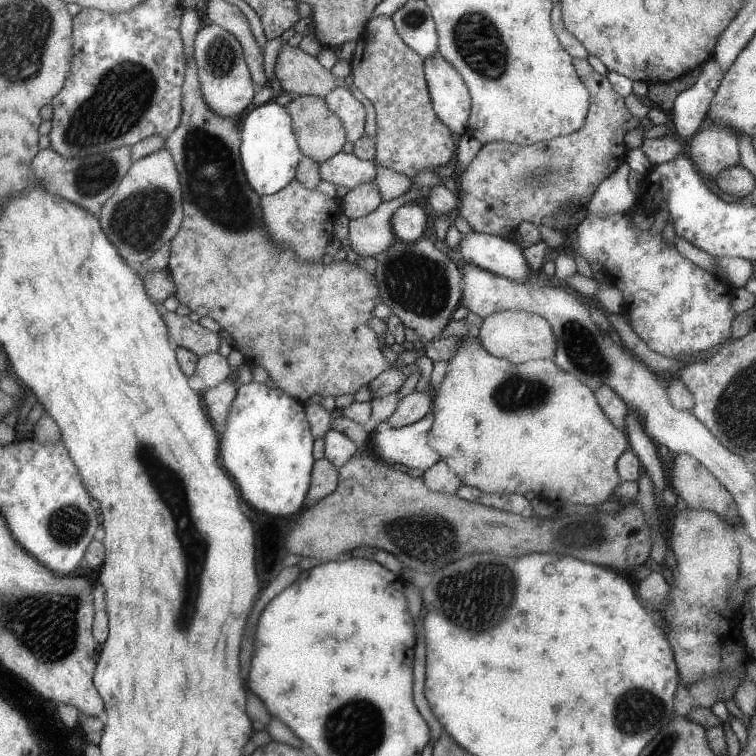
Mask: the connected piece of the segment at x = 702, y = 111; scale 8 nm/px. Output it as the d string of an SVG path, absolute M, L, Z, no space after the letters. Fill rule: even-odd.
M710 59L702 66L696 84L680 92L674 100L674 124L678 136L685 143L688 144L688 140L702 128L710 100L724 76L726 72L722 72L718 62Z

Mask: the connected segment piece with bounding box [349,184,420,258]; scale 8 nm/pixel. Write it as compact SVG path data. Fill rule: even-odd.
M414 184L406 194L390 201L382 201L372 214L350 219L350 247L359 258L374 258L390 248L390 244L396 239L391 227L391 216L403 204L416 200L420 196L419 189Z

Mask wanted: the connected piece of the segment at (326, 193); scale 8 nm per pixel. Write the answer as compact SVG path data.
M294 179L277 193L261 195L266 230L269 230L270 238L276 244L294 250L302 260L322 262L326 246L334 239L336 219L344 213L336 189L337 186L334 184L321 180L316 188L308 190L301 182Z

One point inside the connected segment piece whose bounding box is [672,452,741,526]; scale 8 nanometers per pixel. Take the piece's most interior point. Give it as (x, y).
(701, 489)

